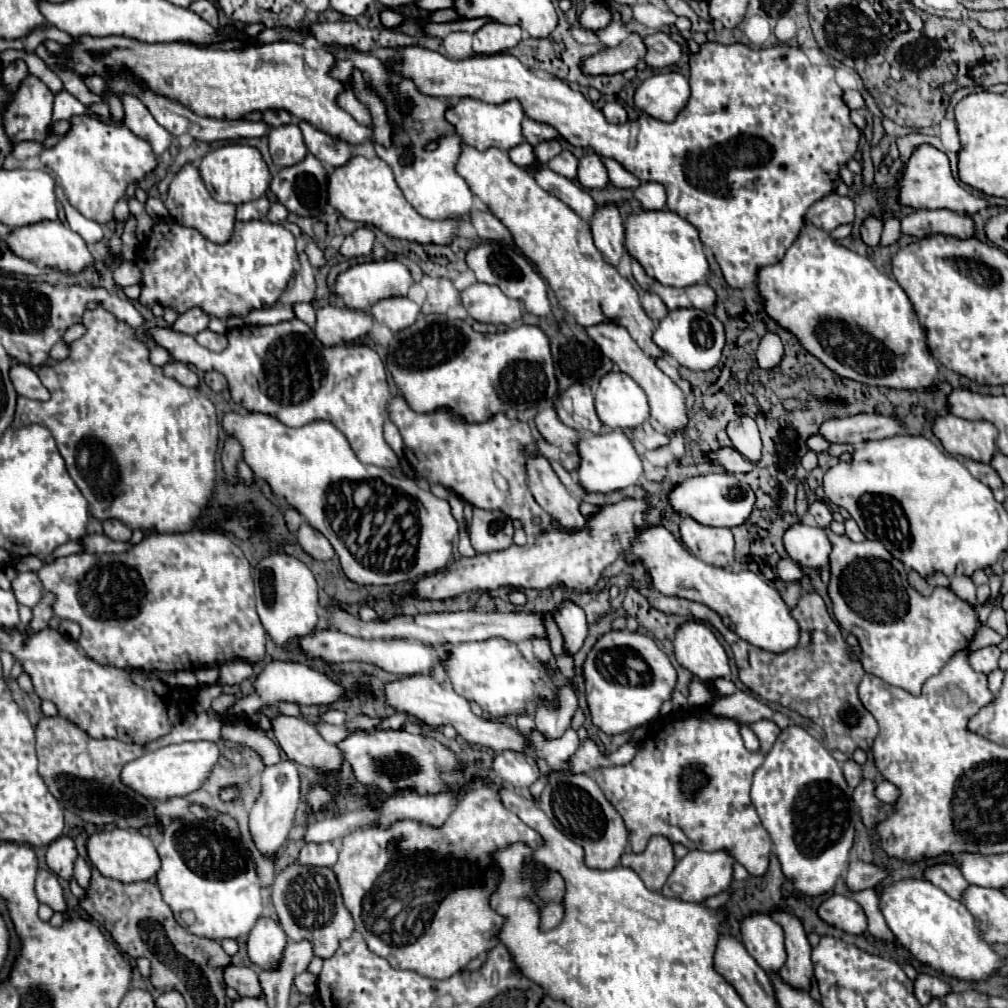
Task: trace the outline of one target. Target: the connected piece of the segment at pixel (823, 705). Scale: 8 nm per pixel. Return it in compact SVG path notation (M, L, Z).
M643 574L639 582L635 584L637 592L647 598L647 602L665 612L665 614L677 614L677 616L693 616L701 622L711 622L721 636L727 640L727 644L733 650L733 658L737 668L741 670L739 680L755 694L759 694L767 702L777 702L783 708L789 708L803 718L811 718L817 726L821 726L827 734L827 748L829 750L841 750L845 754L853 754L857 748L871 750L873 740L877 736L877 722L871 712L865 710L857 696L857 686L865 674L859 660L853 660L849 654L849 646L841 636L841 628L837 622L831 620L825 602L819 594L811 592L799 598L797 608L793 610L795 620L799 622L801 640L795 650L787 650L783 654L771 654L765 650L759 650L747 642L743 642L735 632L731 632L719 614L715 614L705 604L685 600L685 598L673 598L659 594L649 574Z

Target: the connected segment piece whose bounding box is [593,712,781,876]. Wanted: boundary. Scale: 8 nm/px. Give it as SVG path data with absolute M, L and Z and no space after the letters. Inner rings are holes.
M699 712L675 714L659 732L651 732L641 740L639 752L631 764L593 772L593 780L621 814L629 830L633 852L643 852L649 838L661 834L689 850L713 852L727 848L751 876L763 876L767 872L773 842L761 826L749 790L755 770L763 764L781 730L771 720L759 720L751 724L751 728L761 740L759 752L749 752L743 746L739 724L733 720ZM687 766L701 766L705 776L705 782L693 796L687 794L687 784L681 780Z

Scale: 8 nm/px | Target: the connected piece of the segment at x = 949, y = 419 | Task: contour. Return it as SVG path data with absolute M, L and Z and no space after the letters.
M947 414L935 420L935 436L949 454L961 454L981 464L989 464L997 452L995 440L999 430L991 422L971 422Z

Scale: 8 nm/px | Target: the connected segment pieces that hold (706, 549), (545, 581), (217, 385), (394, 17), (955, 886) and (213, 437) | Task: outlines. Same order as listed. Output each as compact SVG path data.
M683 516L679 524L679 534L687 550L705 564L719 568L727 568L733 564L735 540L729 528L703 526L691 516Z
M647 498L641 500L625 500L613 506L605 506L597 516L589 520L587 530L579 530L579 534L567 534L565 530L539 534L535 542L525 546L509 546L507 550L489 552L489 554L475 554L473 558L457 558L451 566L431 576L425 576L417 582L415 594L419 598L453 598L463 592L489 592L499 586L511 586L519 590L535 588L543 590L551 584L563 584L571 590L585 592L593 590L601 572L615 562L617 556L627 550L639 534L643 526L643 516L651 502Z
M207 372L205 382L211 386L213 392L221 392L221 390L227 388L227 380L225 380L225 376L221 372Z
M383 10L381 12L381 22L385 28L399 28L405 22L405 16L395 12L395 10Z
M939 864L939 866L927 868L927 880L933 882L935 886L939 886L943 892L947 892L955 900L961 900L963 892L969 886L969 882L963 878L961 870L951 864Z
M95 308L95 310L87 310L83 314L83 326L85 326L85 334L75 340L69 348L69 356L57 364L51 366L41 366L37 370L41 382L45 384L45 388L51 392L51 398L47 402L39 402L39 400L27 400L27 398L19 398L17 400L17 412L15 412L15 426L23 426L23 424L41 424L45 428L51 430L57 448L63 456L63 460L67 462L67 472L73 478L73 482L77 484L77 488L81 490L81 494L85 496L85 500L89 502L91 514L97 520L107 520L107 518L115 518L121 520L125 526L129 526L131 530L139 528L139 530L155 530L155 532L169 532L169 534L179 534L179 532L189 532L197 528L197 520L201 518L203 510L209 504L209 498L215 490L215 452L218 451L219 430L217 414L215 414L215 406L211 404L209 398L205 398L199 390L195 388L185 388L181 386L177 380L167 378L163 374L163 368L153 366L149 362L149 348L145 346L145 342L141 342L135 336L135 330L117 320L111 312L107 312L105 308Z

